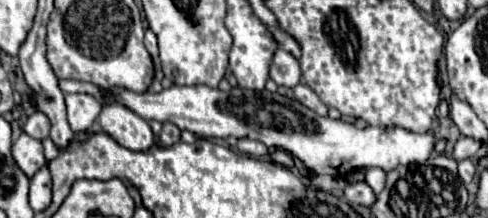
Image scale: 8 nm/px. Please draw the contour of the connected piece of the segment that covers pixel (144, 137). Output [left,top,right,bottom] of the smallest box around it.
[99,102,155,150]

